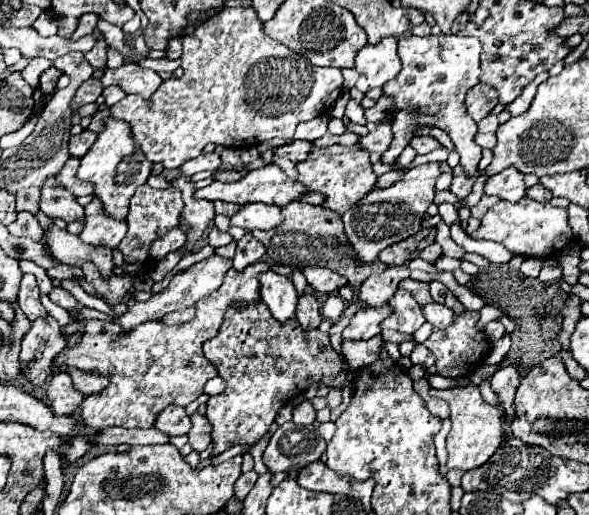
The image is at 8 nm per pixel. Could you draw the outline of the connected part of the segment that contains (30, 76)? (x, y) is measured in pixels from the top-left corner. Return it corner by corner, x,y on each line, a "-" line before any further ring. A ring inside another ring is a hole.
37,58
37,60
31,60
31,62
29,62
29,66
21,72
21,76
23,76
23,80
25,80
31,88
37,88
37,86
39,86
39,76
41,76
47,68
51,68
51,66
53,66
53,62

